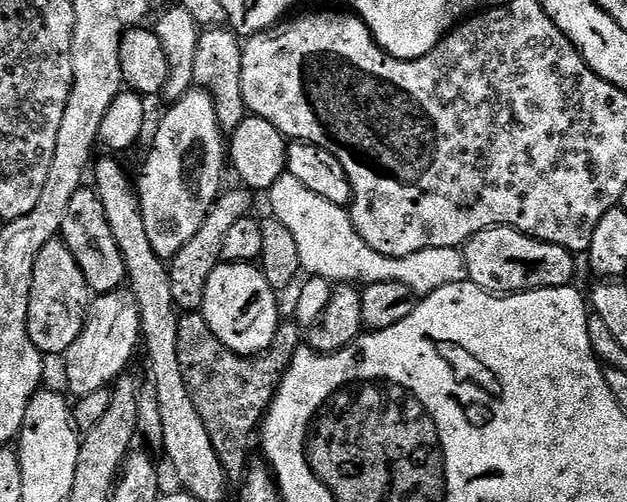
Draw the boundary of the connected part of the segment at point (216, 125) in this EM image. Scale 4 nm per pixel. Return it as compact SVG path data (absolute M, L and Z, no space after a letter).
M207 91L188 92L172 109L159 117L160 125L156 128L156 137L152 140L152 149L140 168L140 181L134 187L139 195L142 221L146 226L147 237L154 248L154 254L164 262L190 242L190 238L198 230L204 216L212 207L212 201L221 191L220 175L226 172L226 140L220 137L220 120L216 117L217 101Z

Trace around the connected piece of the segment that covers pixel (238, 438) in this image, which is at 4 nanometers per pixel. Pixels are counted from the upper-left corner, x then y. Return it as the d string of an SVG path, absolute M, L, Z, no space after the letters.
M187 311L178 318L178 322L179 365L183 368L183 376L188 383L188 392L191 394L192 401L196 404L198 414L204 420L204 425L210 434L214 450L224 467L225 477L229 481L236 480L243 474L244 467L248 464L248 443L252 440L252 431L255 428L257 431L261 427L262 415L267 412L285 369L291 364L292 358L301 347L302 330L300 332L296 325L285 321L281 323L271 346L266 351L260 352L254 357L239 357L213 335L209 330L203 313Z

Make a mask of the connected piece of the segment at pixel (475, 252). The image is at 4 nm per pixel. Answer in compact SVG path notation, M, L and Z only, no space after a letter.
M487 228L462 245L468 279L493 294L532 292L536 288L562 288L571 285L572 256L567 248L518 232L514 228Z

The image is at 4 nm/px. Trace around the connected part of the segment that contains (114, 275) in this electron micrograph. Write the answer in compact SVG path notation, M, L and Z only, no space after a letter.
M80 187L74 198L66 202L66 214L60 223L58 236L64 241L67 255L72 256L74 262L78 262L84 275L83 281L93 293L115 292L120 288L120 283L125 283L123 256L111 232L103 202L99 200L95 187Z

